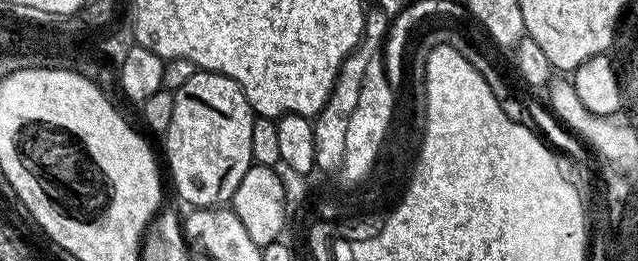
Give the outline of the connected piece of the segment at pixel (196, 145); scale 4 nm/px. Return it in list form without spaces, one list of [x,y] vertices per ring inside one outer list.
[[[197,72],[173,95],[175,113],[171,115],[171,128],[163,136],[165,158],[169,161],[169,174],[177,194],[193,208],[217,208],[232,199],[239,180],[254,165],[251,156],[251,124],[255,117],[241,85],[226,74]]]

